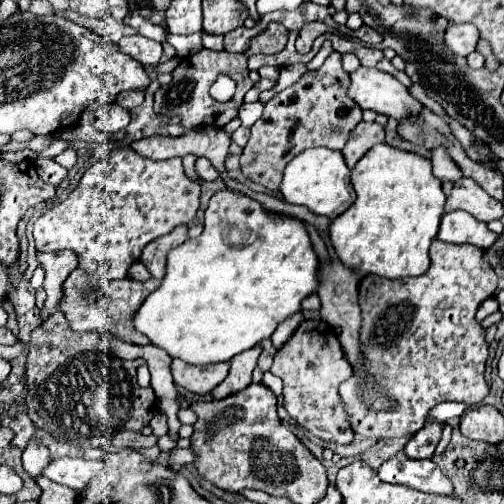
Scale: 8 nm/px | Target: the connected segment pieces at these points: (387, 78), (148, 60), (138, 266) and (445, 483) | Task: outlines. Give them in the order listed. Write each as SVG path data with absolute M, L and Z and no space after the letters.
M358 67L350 73L348 97L362 109L372 109L398 121L422 109L396 77L372 67Z
M142 35L122 37L118 41L118 47L120 47L122 53L130 55L138 63L142 63L144 67L158 65L160 63L160 57L162 57L162 45L158 41L152 41L152 39L142 37Z
M136 261L130 267L128 271L128 277L131 277L131 279L134 279L136 281L146 281L151 278L151 275L148 273L148 270L146 267L144 267L143 263Z
M398 453L378 467L378 477L386 483L406 485L410 489L418 489L424 493L454 495L452 483L430 459L410 459Z

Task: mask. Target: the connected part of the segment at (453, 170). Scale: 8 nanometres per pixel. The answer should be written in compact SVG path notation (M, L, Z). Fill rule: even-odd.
M436 149L436 153L432 153L432 173L440 179L440 181L452 181L456 183L462 173L456 167L456 163L452 163L452 159L448 157L448 153L444 153L444 149Z

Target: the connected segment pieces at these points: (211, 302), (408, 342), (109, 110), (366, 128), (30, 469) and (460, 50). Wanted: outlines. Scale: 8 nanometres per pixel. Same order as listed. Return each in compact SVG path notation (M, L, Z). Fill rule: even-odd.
M224 187L210 199L204 233L184 241L168 253L166 275L160 287L146 297L132 323L152 345L188 365L200 367L230 361L234 355L256 347L262 339L270 339L284 319L300 311L302 299L318 289L318 267L318 257L300 221L268 213L258 201Z
M438 239L430 245L430 269L420 277L388 281L364 277L358 287L362 309L360 353L379 391L396 401L396 409L375 410L360 394L363 380L352 375L340 385L352 429L362 437L414 435L424 425L428 411L442 401L478 405L488 395L484 363L488 343L474 315L482 301L492 297L498 277L480 247L450 245Z
M116 103L98 109L96 121L94 121L94 125L96 125L100 131L104 131L104 133L118 133L118 131L122 131L128 123L130 123L130 113L128 113L128 109L120 107L120 105L116 105Z
M360 121L352 129L350 139L344 145L344 149L342 149L342 155L344 155L346 165L352 169L378 143L384 143L384 127L378 125L378 123Z
M34 439L28 441L24 453L22 453L22 463L24 463L24 471L30 477L38 477L40 469L50 461L50 453L42 443L36 443Z
M464 23L464 25L450 25L446 29L446 45L456 53L456 55L470 55L472 51L476 51L476 43L480 39L480 31L470 25L470 23Z

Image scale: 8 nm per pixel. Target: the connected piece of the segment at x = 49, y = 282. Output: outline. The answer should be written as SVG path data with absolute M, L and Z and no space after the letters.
M54 251L54 253L38 253L38 261L46 269L44 289L48 293L48 299L40 313L42 319L48 319L48 315L56 311L56 305L60 305L60 289L64 277L68 277L68 273L78 265L78 257L68 251Z

